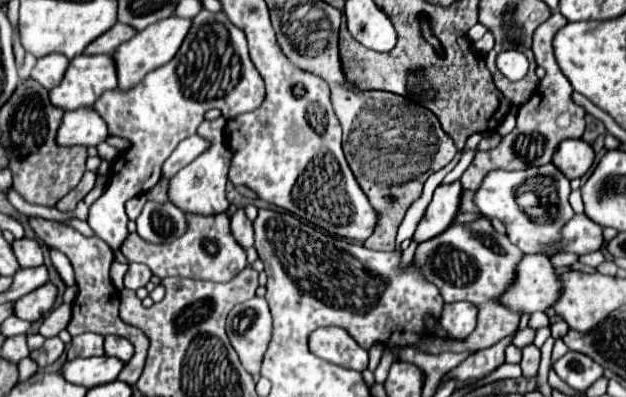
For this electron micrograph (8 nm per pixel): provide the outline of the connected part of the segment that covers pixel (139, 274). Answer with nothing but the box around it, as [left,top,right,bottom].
[125,262,151,290]

